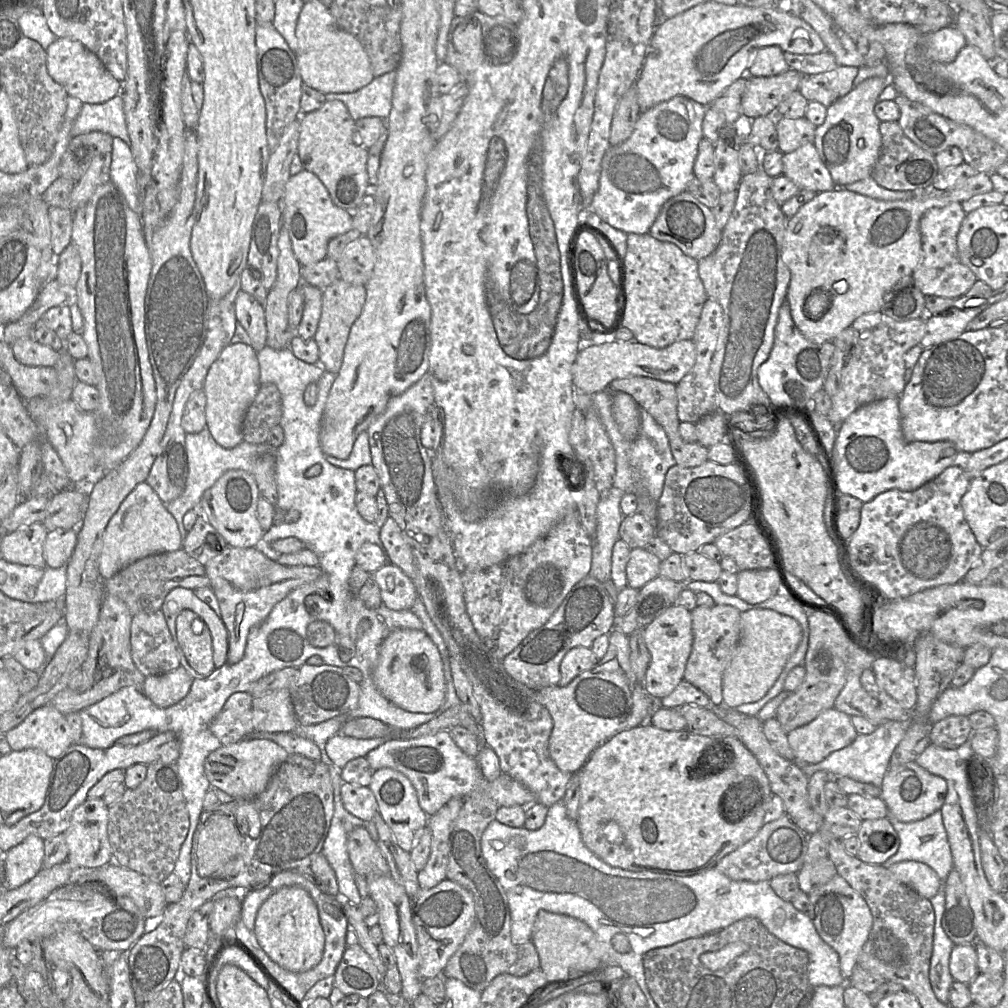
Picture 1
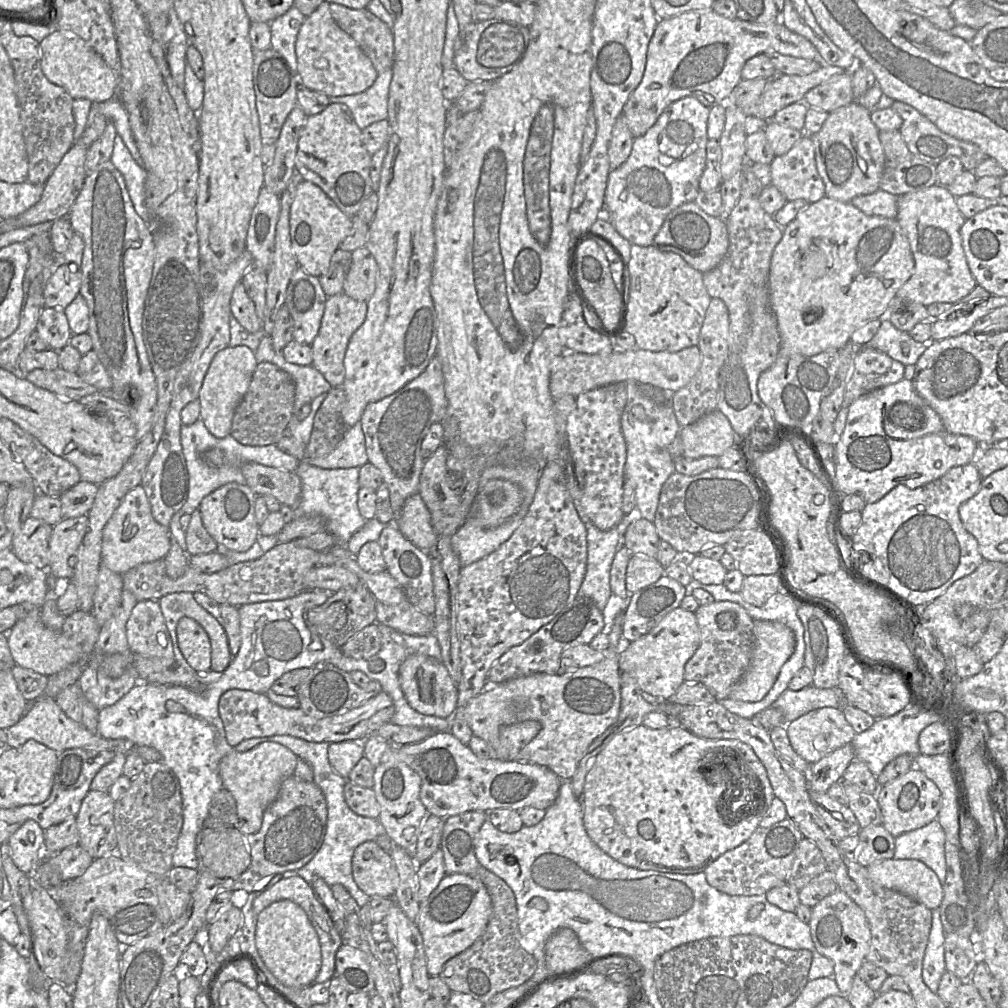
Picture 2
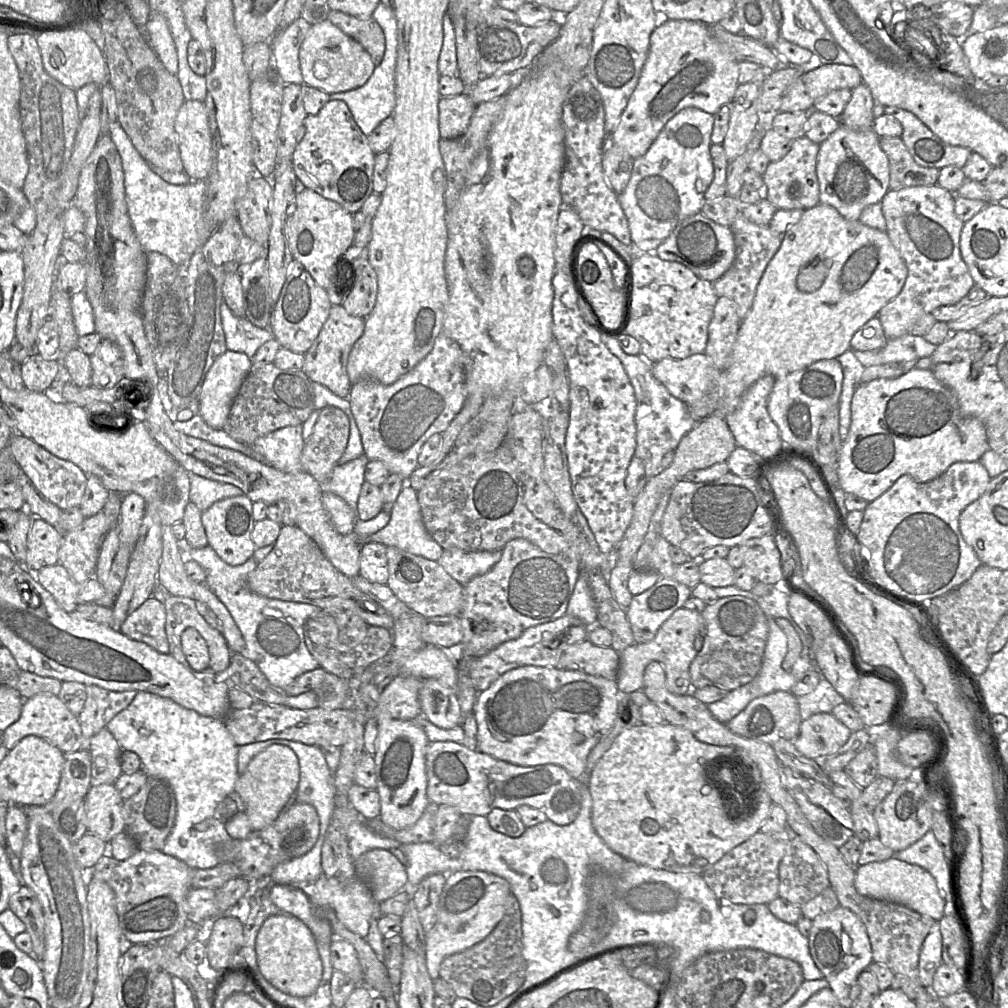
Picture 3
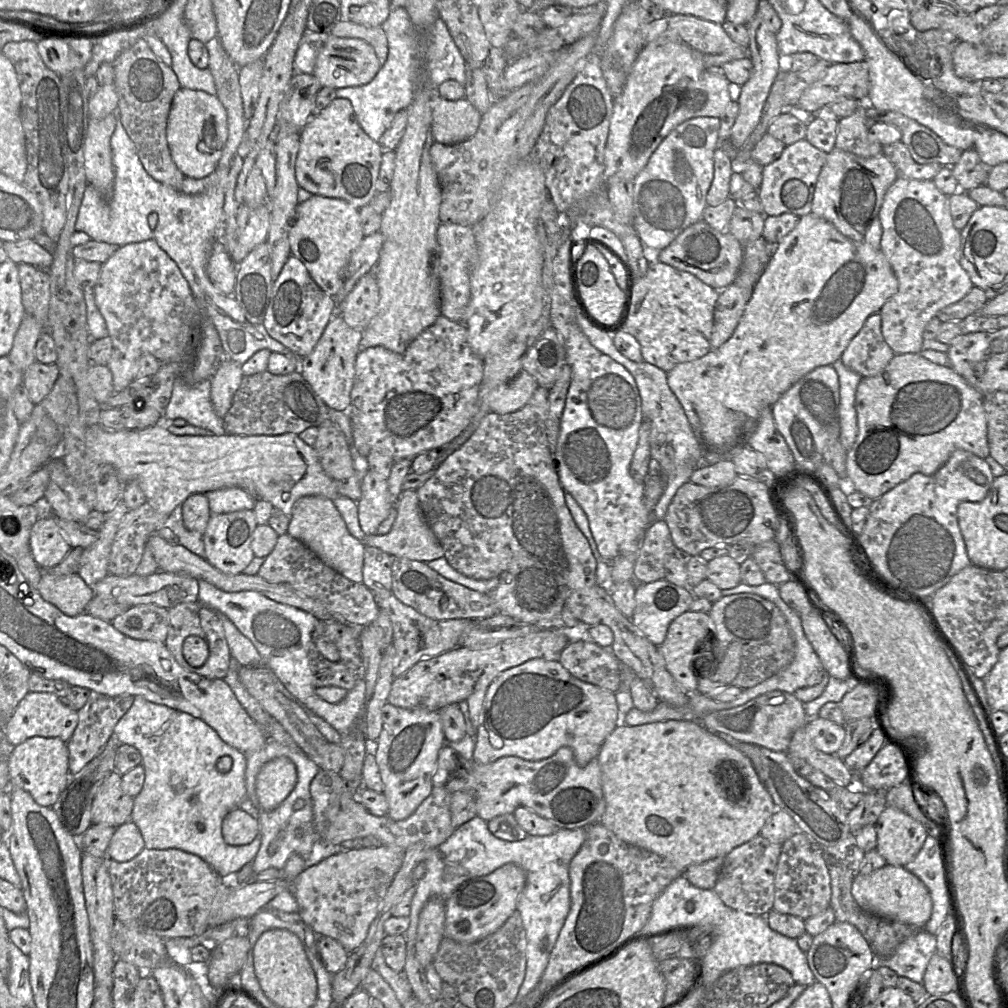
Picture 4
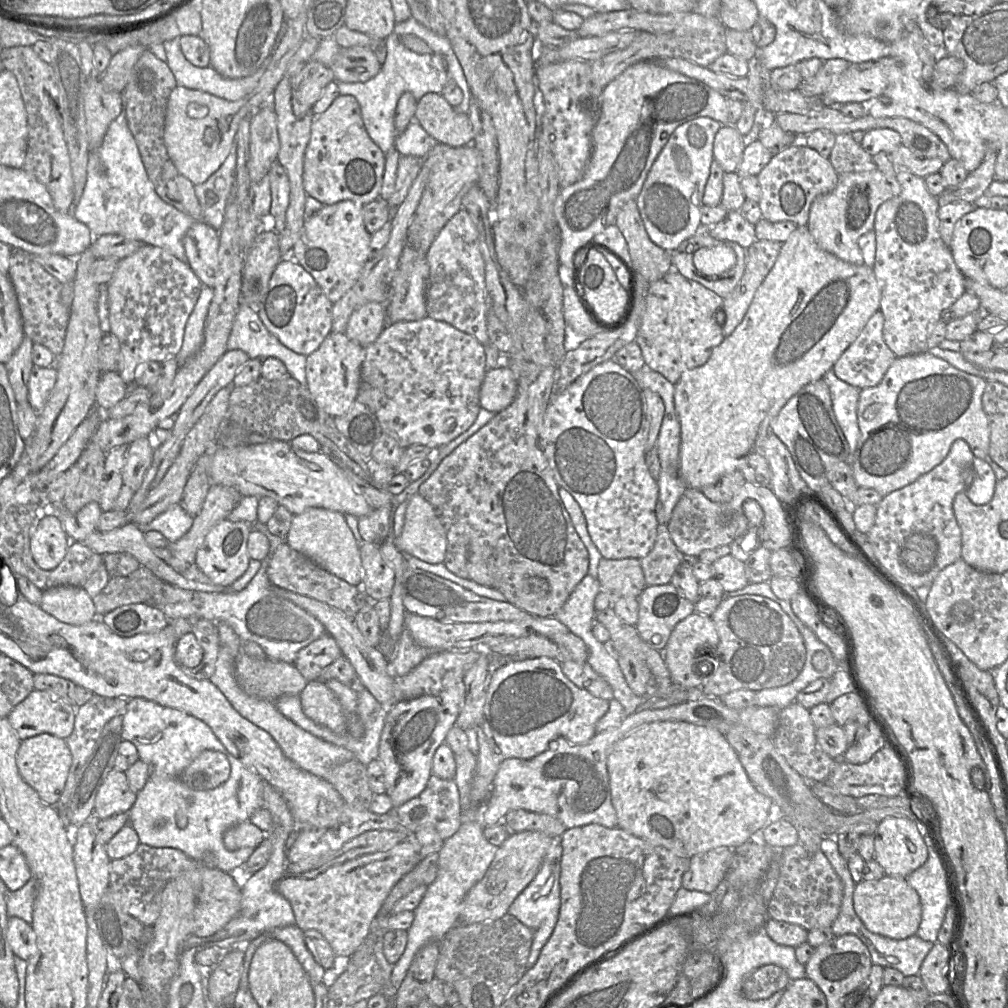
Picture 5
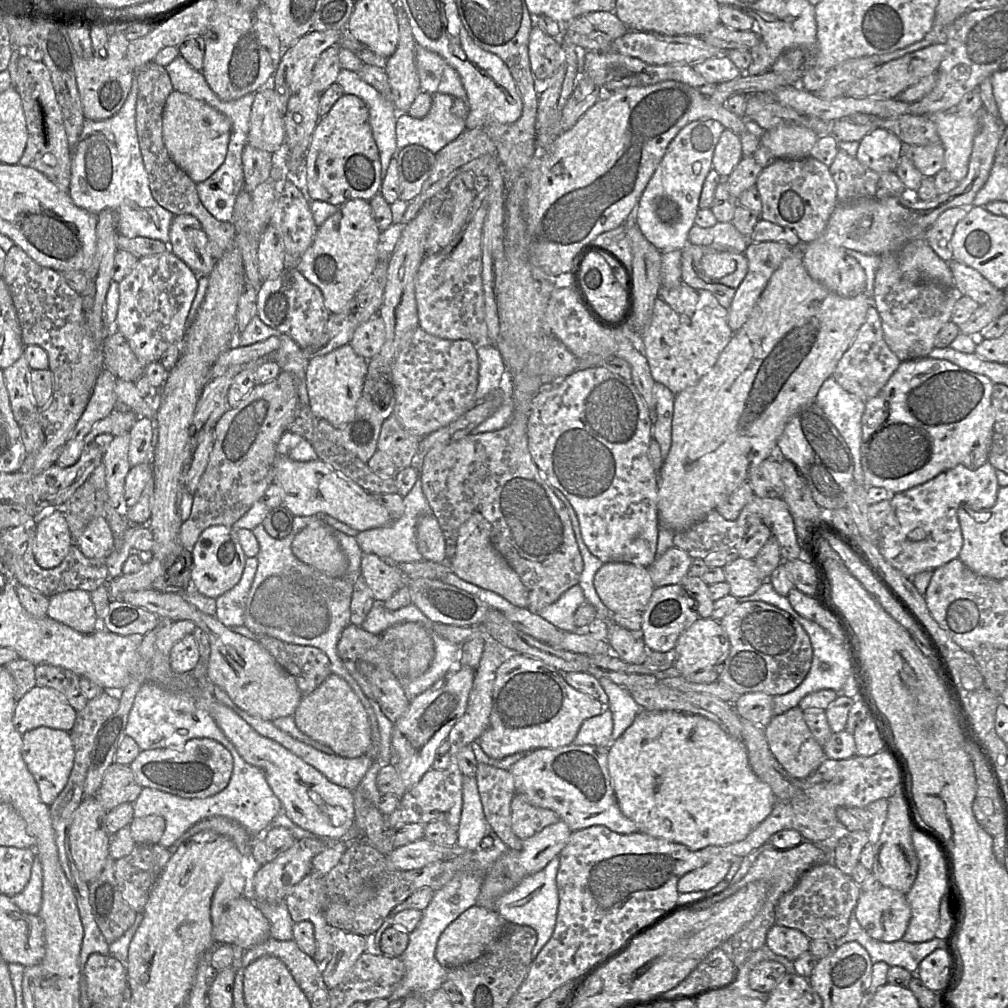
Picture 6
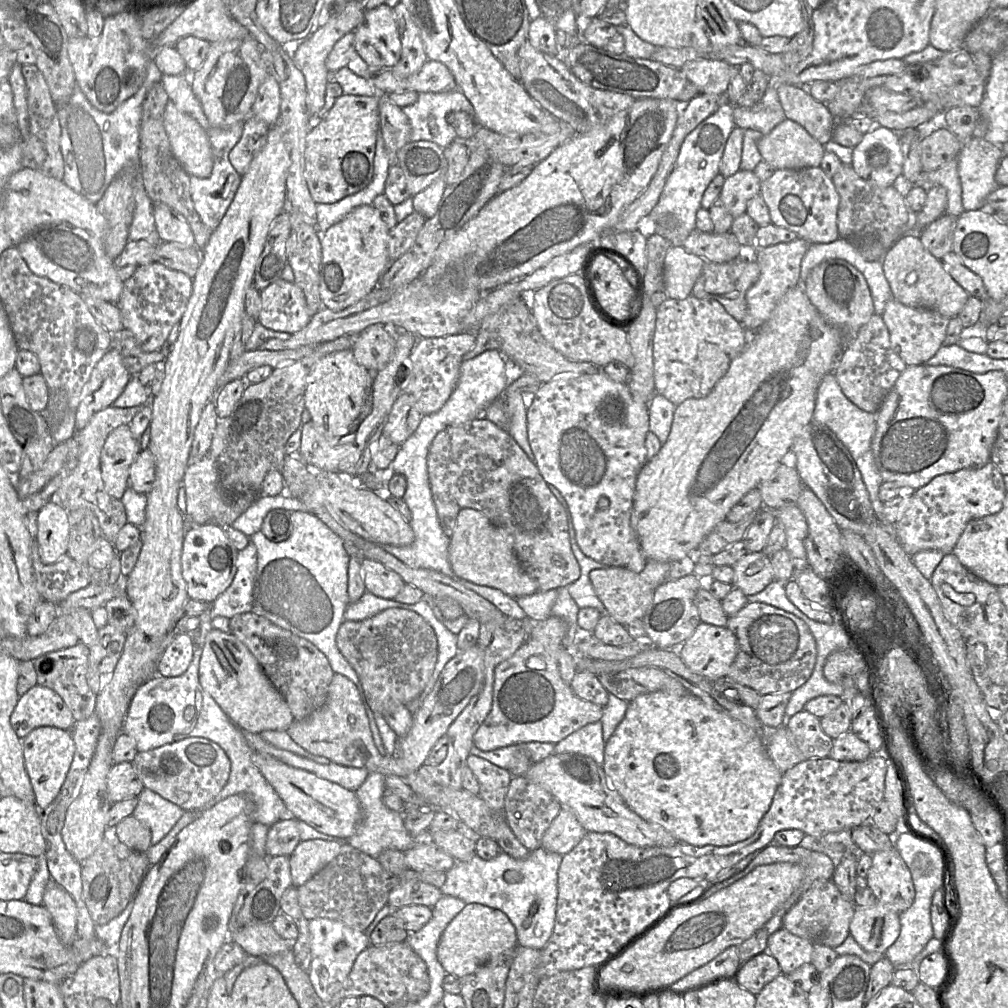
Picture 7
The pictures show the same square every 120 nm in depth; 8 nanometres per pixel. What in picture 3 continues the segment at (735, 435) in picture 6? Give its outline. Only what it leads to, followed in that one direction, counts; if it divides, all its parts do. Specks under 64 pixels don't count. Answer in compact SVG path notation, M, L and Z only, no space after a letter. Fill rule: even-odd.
M819 203L813 208L804 210L800 220L796 224L789 227L788 230L782 235L781 245L767 265L757 286L752 307L745 319L740 324L737 337L729 358L729 366L722 370L718 370L713 366L710 358L708 358L704 353L701 353L691 355L684 359L664 358L654 364L651 364L652 373L654 377L659 380L675 398L681 400L685 404L691 404L699 400L708 389L715 389L715 392L719 397L719 404L712 415L723 416L726 418L728 414L732 413L738 407L744 392L759 378L765 375L772 375L775 378L784 377L794 371L801 370L819 360L838 358L841 354L850 350L850 341L856 331L871 318L878 318L879 311L901 292L907 275L907 266L896 248L893 246L892 242L889 239L889 236L885 231L880 231L865 226L859 220L847 220L843 216L841 216L840 213L832 206ZM813 262L823 262L828 268L828 275L823 285L818 290L812 293L803 293L797 288L797 276L804 267L812 264Z

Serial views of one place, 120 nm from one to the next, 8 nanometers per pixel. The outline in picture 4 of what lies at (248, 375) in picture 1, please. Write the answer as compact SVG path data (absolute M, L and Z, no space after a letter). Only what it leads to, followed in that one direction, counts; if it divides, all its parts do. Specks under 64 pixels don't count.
M224 358L210 378L211 402L215 413L220 418L224 418L227 414L233 396L239 388L243 377L241 365Z

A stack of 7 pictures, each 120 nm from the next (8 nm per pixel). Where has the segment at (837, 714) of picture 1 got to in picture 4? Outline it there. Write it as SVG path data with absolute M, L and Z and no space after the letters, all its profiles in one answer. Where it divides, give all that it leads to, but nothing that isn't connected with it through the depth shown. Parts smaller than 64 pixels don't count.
M824 718L809 719L805 725L812 745L819 751L835 755L845 739L845 726Z

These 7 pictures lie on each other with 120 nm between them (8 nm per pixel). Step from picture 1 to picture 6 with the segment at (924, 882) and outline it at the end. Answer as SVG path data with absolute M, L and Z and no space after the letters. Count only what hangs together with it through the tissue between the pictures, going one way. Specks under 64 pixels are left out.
M881 886L871 892L861 892L854 915L870 937L890 943L901 940L905 934L911 909L906 894Z

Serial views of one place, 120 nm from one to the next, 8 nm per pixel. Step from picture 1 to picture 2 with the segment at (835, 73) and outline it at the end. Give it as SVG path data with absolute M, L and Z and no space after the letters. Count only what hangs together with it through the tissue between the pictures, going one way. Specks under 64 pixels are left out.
M851 71L832 76L829 80L809 90L804 97L804 102L808 107L827 113L848 105L854 100Z

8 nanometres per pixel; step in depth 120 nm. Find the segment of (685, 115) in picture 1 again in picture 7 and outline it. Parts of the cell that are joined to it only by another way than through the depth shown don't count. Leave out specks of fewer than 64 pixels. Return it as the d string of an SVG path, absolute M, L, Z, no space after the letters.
M721 97L718 109L685 136L658 202L643 225L647 236L658 234L670 241L672 245L681 245L696 229L696 212L701 207L702 195L711 180L720 173L719 164L725 145L735 128L733 109L734 105L723 101Z

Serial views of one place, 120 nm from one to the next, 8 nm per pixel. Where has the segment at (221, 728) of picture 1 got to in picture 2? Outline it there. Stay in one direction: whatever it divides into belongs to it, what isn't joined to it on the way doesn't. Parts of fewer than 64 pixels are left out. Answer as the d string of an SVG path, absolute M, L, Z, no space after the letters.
M230 689L223 693L218 704L225 736L233 748L241 741L255 737L290 735L310 742L335 743L347 740L365 740L384 724L391 723L395 708L391 697L381 692L361 706L341 715L314 718L298 708L285 708L273 703L264 693Z

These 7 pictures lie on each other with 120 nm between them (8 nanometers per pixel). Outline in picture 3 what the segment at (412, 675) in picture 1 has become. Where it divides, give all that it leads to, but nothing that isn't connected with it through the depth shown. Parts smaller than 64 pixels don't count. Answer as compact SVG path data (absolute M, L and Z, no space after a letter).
M434 678L423 680L419 691L422 715L441 729L462 725L462 713L455 692Z

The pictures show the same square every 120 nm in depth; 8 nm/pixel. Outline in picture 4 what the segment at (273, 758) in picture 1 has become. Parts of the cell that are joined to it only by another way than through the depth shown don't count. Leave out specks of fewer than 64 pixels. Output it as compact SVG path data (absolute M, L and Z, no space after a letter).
M287 757L267 762L256 779L259 807L265 811L278 807L293 790L296 781L295 764Z

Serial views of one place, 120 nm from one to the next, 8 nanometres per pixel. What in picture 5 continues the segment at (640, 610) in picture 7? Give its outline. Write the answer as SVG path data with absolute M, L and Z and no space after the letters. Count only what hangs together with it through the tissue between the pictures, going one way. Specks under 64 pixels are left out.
M601 559L598 577L601 591L611 596L638 598L646 582L639 559Z

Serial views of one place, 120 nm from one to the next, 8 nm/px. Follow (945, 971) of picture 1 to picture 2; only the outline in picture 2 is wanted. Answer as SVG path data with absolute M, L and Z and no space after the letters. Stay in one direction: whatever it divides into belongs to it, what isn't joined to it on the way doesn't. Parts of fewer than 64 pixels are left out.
M939 908L931 912L932 926L923 958L922 978L926 986L937 994L939 981L946 971L944 949L946 933L940 920Z

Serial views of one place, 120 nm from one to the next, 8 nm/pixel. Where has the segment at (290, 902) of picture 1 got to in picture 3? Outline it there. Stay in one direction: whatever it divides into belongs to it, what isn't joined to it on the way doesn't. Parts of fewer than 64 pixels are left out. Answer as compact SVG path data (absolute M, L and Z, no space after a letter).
M290 914L269 916L257 933L255 951L262 975L281 992L306 997L317 989L322 977L322 962L313 934L300 919Z

